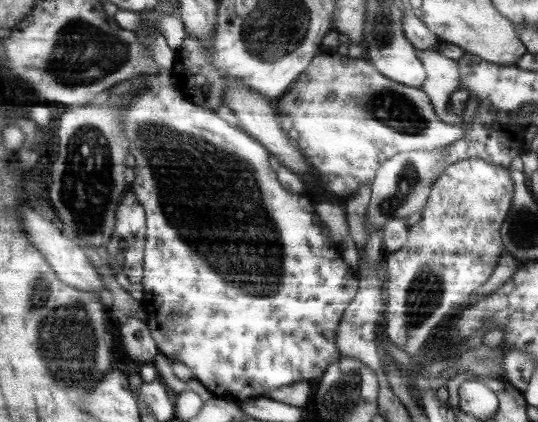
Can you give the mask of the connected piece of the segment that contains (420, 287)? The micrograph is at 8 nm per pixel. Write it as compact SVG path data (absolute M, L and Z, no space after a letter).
M481 158L454 162L454 166L448 166L434 181L421 219L409 228L405 246L385 255L386 310L382 314L385 334L410 357L422 352L424 340L452 308L466 304L468 294L492 276L504 248L500 226L509 216L514 200L514 181L510 173L509 168Z

